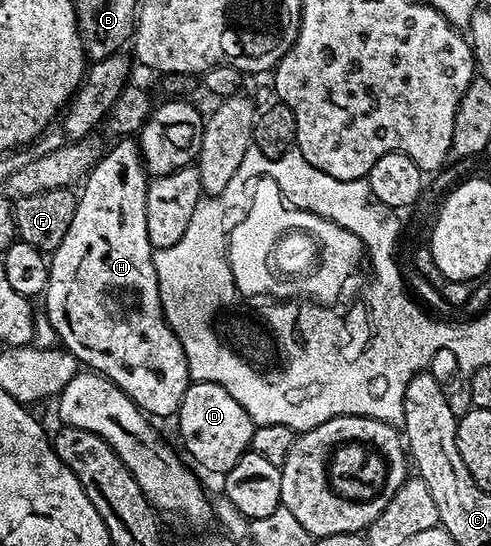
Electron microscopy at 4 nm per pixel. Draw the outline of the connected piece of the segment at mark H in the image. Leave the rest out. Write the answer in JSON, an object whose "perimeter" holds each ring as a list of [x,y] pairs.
{"perimeter":[[[119,138],[114,141],[115,145],[111,149],[104,151],[96,162],[95,167],[87,173],[82,181],[81,189],[75,201],[73,210],[73,222],[69,222],[69,234],[61,238],[61,246],[57,246],[54,252],[50,253],[49,282],[47,290],[41,297],[41,303],[47,307],[45,318],[53,326],[55,339],[67,351],[76,357],[80,365],[86,366],[90,371],[99,373],[106,380],[112,380],[115,385],[123,390],[126,396],[131,399],[148,417],[171,416],[178,413],[181,406],[181,398],[185,398],[187,385],[192,383],[189,374],[189,366],[185,362],[185,352],[177,338],[175,331],[167,325],[167,320],[163,316],[161,306],[161,294],[159,293],[159,283],[157,282],[157,270],[155,269],[155,257],[149,242],[149,230],[145,226],[145,198],[147,197],[147,186],[149,183],[149,173],[143,167],[143,156],[139,153],[138,143],[131,138]]]}

